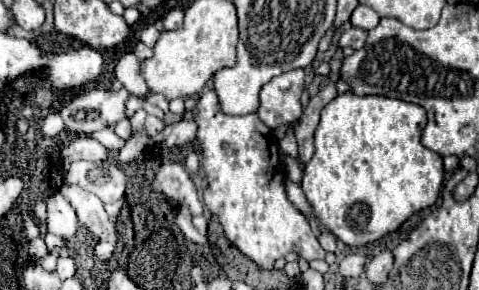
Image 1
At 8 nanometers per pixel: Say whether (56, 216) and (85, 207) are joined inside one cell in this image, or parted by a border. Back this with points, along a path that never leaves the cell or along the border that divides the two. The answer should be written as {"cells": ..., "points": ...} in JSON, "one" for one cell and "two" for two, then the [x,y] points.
{"cells":"two","points":[[58,192],[60,192],[69,201],[69,203],[71,203],[71,206],[75,209],[79,225]]}

